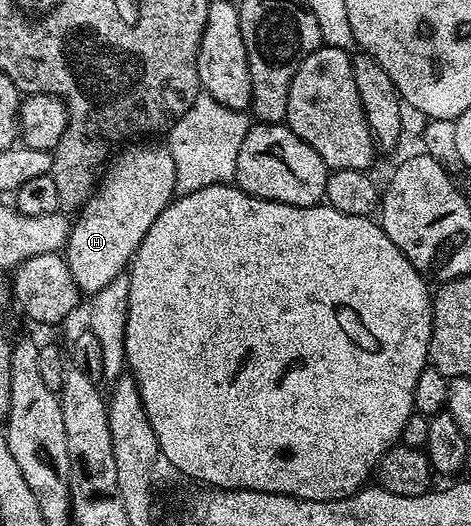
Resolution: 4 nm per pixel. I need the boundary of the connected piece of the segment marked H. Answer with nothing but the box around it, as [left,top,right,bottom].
[65,143,176,294]

